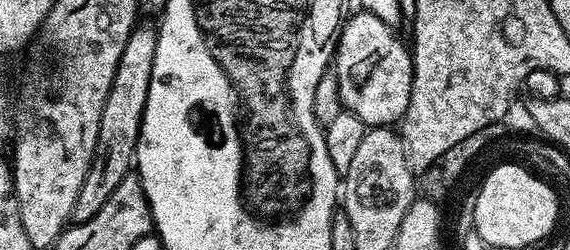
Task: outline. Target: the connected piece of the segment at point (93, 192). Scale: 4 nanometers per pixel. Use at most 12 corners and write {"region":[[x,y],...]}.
{"region":[[137,24],[110,84],[94,160],[72,209],[90,221],[133,169],[154,72]]}

